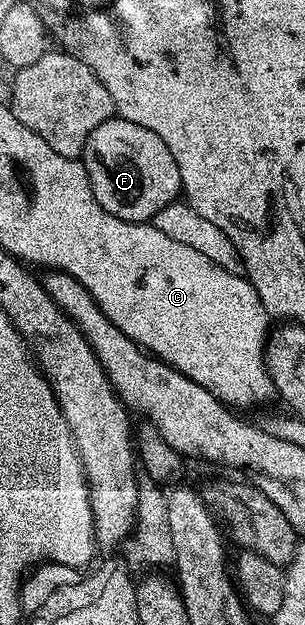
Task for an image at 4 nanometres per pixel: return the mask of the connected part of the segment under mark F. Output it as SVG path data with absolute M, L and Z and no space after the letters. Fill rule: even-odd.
M113 117L98 125L98 129L94 129L94 133L90 133L86 141L82 162L88 174L88 184L92 186L94 197L100 202L102 209L131 223L155 220L157 213L166 205L177 202L181 194L178 165L170 149L166 149L166 141L162 141L158 133L150 133L150 129L142 129L142 125L134 125L134 121Z

